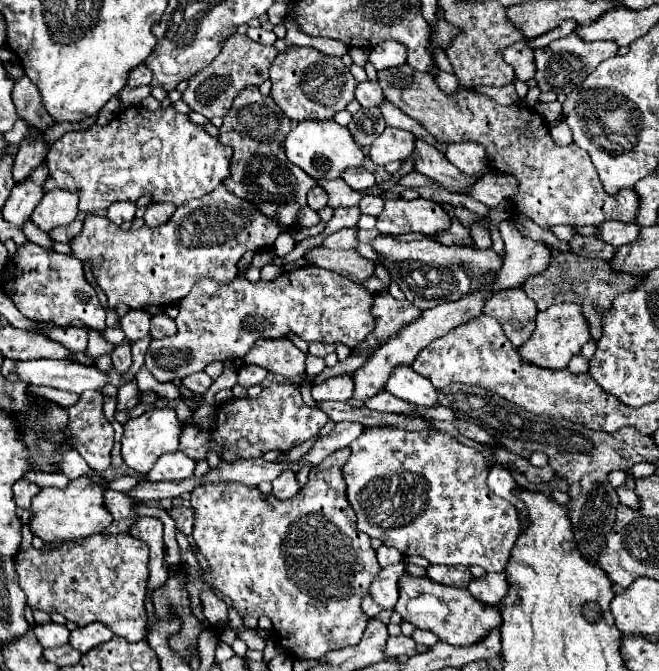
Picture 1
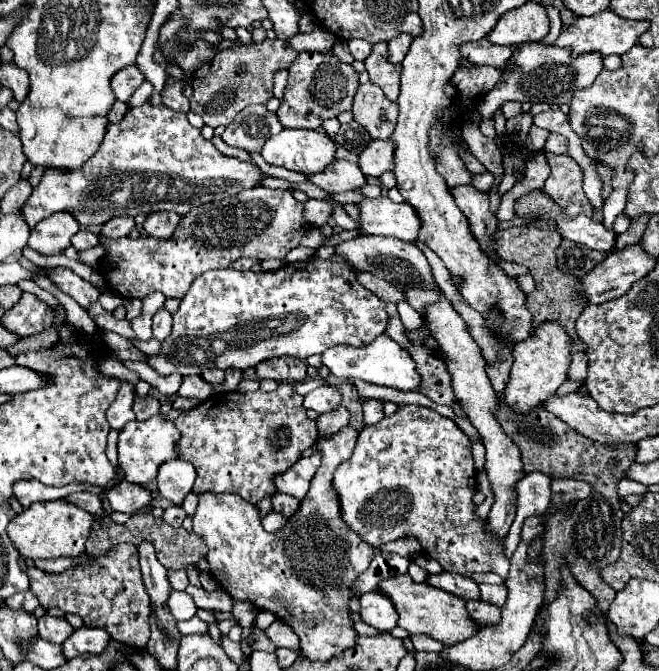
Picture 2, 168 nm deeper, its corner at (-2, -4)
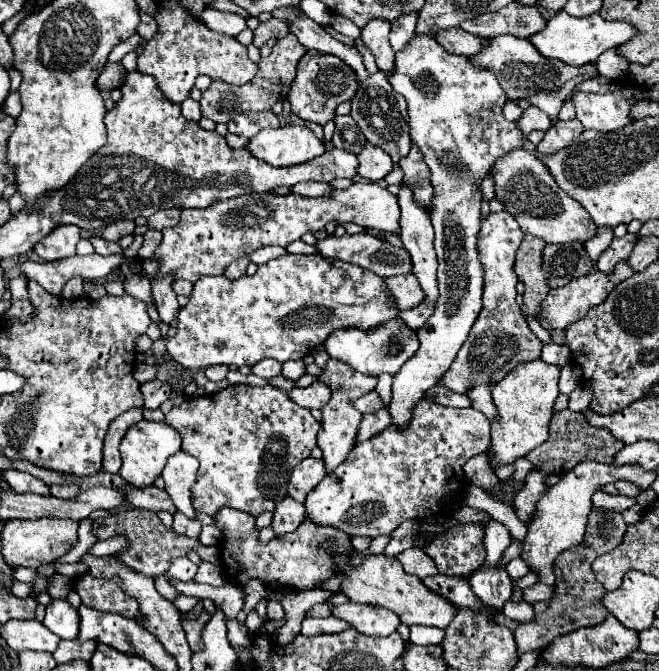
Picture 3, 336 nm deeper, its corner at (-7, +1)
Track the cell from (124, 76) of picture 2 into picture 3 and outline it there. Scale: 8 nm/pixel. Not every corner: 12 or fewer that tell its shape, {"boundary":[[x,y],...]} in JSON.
{"boundary":[[108,63],[98,75],[98,89],[112,91],[120,85],[124,67]]}

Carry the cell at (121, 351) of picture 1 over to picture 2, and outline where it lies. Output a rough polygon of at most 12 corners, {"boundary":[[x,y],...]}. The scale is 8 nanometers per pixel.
{"boundary":[[119,380],[117,398],[107,410],[111,428],[135,420],[135,388]]}

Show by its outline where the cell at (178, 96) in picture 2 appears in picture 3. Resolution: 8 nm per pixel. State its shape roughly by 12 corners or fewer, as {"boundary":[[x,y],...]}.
{"boundary":[[192,99],[182,105],[182,115],[200,121],[200,105]]}

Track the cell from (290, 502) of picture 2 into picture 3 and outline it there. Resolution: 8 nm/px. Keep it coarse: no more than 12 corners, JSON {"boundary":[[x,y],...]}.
{"boundary":[[286,497],[274,509],[276,537],[296,531],[304,503]]}

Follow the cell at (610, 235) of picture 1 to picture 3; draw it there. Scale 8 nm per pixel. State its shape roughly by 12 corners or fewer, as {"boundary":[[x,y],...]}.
{"boundary":[[524,149],[492,167],[496,199],[524,233],[586,243],[596,227]]}

